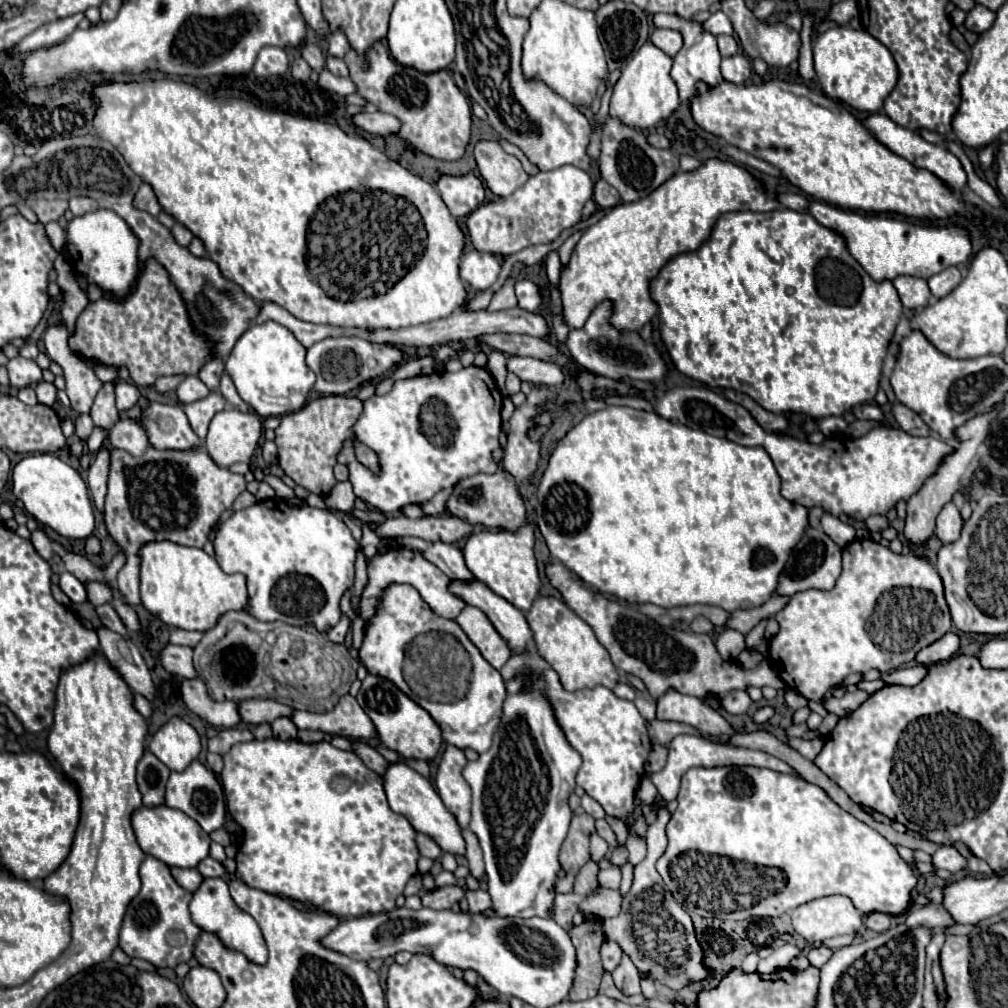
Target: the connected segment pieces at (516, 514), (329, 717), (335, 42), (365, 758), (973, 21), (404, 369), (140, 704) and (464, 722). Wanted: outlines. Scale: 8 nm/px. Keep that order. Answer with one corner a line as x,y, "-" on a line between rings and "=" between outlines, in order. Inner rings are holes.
499,465
499,469
493,475
477,473
463,479
455,487
447,503
447,511
459,519
467,519
471,525
485,525
489,529
505,529
511,533
515,533
525,523
525,517
527,517
525,501
519,495
519,487
515,479
503,469
503,465
=
343,695
339,703
329,713
309,713
295,709
291,713
291,721
297,729
311,729
311,731
323,731
329,735
341,735
347,739
373,739
375,727
371,719
365,715
365,711
359,707
355,697
=
341,29
333,31
333,33
329,35
329,53
335,55
335,57
343,57
343,55
347,53
347,49
351,49
347,35
345,35
=
351,741
351,747
353,747
353,753
355,753
371,771
383,775
385,767
387,767
387,761
385,761
371,745
367,745
367,743
363,743
363,741
=
975,5
965,19
965,27
973,33
985,33
995,21
995,11
983,7
983,5
=
417,356
403,365
399,365
395,371
393,371
393,379
407,379
407,377
415,377
415,375
421,375
423,368
432,366
436,363
432,356
=
133,693
133,707
135,707
143,717
149,717
149,715
151,715
151,705
149,705
149,701
147,701
143,695
139,695
139,693
=
391,583
383,589
375,615
367,623
359,661
371,675
389,679
429,711
447,743
477,753
491,747
507,695
505,681
465,637
463,629
453,619
435,615
415,587

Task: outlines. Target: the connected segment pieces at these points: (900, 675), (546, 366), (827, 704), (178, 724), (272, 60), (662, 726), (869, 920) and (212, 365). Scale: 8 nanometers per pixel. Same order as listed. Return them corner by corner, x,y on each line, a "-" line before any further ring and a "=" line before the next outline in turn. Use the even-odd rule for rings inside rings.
913,665
913,667
901,667
893,669
889,673
883,673
881,677
887,681
887,685
917,685
923,677
927,675
927,669
923,665
=
509,357
507,371
515,373
521,381
529,381
533,385
559,387
563,383
563,369
559,365
533,357
=
855,689
855,691
847,691
841,699
837,699
837,697
825,699
825,701
823,701
823,707
825,707
825,709
839,709
839,717
843,717
843,715
855,711
863,701
867,701
867,697
869,697
867,693
=
171,717
149,741
149,749
171,771
183,771
201,753
197,731
181,717
=
263,47
257,55
252,71
257,78
265,80
271,75
283,75
287,67
289,59
281,47
=
651,721
649,725
649,737
651,737
651,743
657,745
669,745
673,737
685,733
685,735
701,735
695,727
691,725
685,725
685,723
671,723
671,721
=
869,913
865,917
865,925
877,933
883,933
889,929
889,915
887,913
=
215,357
215,359
209,359
209,361
199,369
199,379
201,379
211,391
215,391
215,389
219,387
219,377
223,375
223,371
225,371
223,359

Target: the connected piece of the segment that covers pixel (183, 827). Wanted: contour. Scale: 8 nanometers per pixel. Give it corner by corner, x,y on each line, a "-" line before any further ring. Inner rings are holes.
141,805
139,809
133,811
131,823
133,823
133,831
135,831
139,847
147,855
157,857
159,861
171,867
185,867
185,869
197,867
197,863
209,855
211,837
199,827
197,821
187,817
179,809
171,809
167,805
157,805
157,807

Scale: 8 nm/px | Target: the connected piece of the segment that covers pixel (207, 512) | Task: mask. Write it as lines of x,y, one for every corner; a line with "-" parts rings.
111,449
111,471
105,497
105,525
109,535
121,545
127,553
127,563
117,575
117,589
123,603
135,607
139,605
139,547
149,541
173,541
189,547
203,547
211,527
219,521
221,513
233,505
233,501
245,491
243,475
231,473
225,467
219,467
207,451
159,451
147,449
141,457
131,457
121,449

